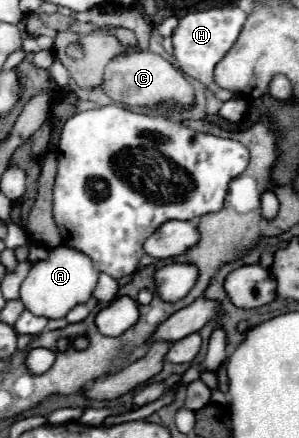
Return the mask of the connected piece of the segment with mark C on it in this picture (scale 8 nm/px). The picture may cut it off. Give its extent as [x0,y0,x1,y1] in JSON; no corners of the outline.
[103,50,195,110]

